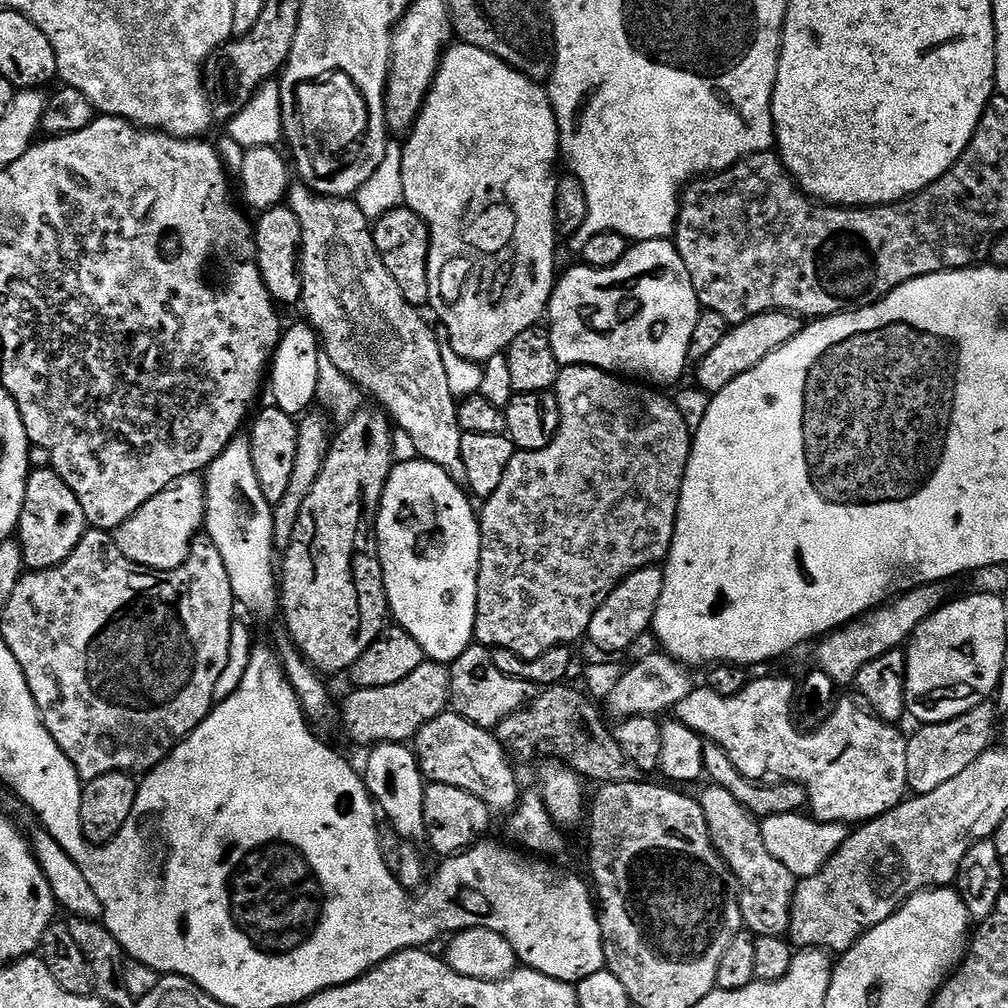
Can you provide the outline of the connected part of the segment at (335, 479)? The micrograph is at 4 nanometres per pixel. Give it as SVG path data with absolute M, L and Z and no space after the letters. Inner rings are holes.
M361 407L355 416L343 421L344 428L335 433L330 446L330 454L326 458L326 466L322 466L322 474L318 474L318 482L314 482L314 490L310 490L306 502L302 502L302 510L298 514L298 526L294 526L294 538L290 546L282 553L282 616L284 612L284 624L288 627L288 634L292 638L291 643L297 648L301 656L321 674L328 672L347 673L362 658L362 650L374 642L386 627L389 619L388 595L384 589L384 571L380 565L380 546L376 543L376 515L380 512L380 496L384 493L384 487L388 481L388 475L393 470L394 459L392 460L392 432L394 424L383 411L375 407Z

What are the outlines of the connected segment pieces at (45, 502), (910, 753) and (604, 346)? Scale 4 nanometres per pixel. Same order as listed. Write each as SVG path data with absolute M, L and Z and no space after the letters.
M50 466L29 471L26 498L18 525L18 543L24 549L24 567L33 572L66 562L87 532L90 525L82 510L82 502L74 498L74 490Z
M984 701L964 715L946 723L923 725L916 735L908 739L907 756L910 760L928 758L928 768L918 772L918 786L921 793L930 792L941 784L956 778L975 758L981 756L992 746L994 726L996 724L997 705L993 701Z
M671 239L642 240L633 243L622 262L614 266L579 267L557 279L552 297L548 299L546 320L550 325L557 362L561 366L585 364L604 372L639 378L656 386L674 383L683 374L684 367L689 367L690 337L694 334L694 326L698 326L702 311L686 262L682 262L675 243Z

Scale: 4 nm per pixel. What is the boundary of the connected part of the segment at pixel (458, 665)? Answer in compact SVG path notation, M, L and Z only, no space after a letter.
M475 642L459 658L452 661L448 673L450 674L448 703L451 711L466 718L466 722L474 722L474 726L479 728L495 730L503 720L510 718L510 714L528 707L538 695L537 685L522 678L510 678L510 674L502 674L502 670L494 666L491 651Z

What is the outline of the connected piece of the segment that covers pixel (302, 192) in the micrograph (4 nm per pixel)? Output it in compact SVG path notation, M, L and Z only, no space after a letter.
M293 187L291 191L289 191L286 200L287 203L294 210L294 214L296 215L296 217L298 218L298 222L302 226L302 246L300 247L300 276L302 277L302 279L304 279L304 281L302 282L302 294L300 295L300 299L302 301L302 309L304 308L305 314L308 315L305 316L307 323L311 324L312 327L316 329L316 335L320 337L323 355L328 356L330 358L330 362L334 362L334 366L338 366L338 370L342 370L342 374L346 374L346 378L350 378L351 380L353 380L356 383L356 387L360 389L361 393L368 395L369 392L369 394L377 400L377 402L375 401L375 403L379 405L379 407L383 409L383 411L387 413L389 417L391 417L391 419L394 421L395 427L399 429L399 431L401 428L401 430L404 431L410 439L412 439L412 444L414 447L416 447L415 455L419 457L419 459L429 460L430 462L434 462L438 466L442 466L442 468L446 470L449 474L451 474L458 482L466 481L466 466L464 465L464 459L462 458L462 438L464 437L464 433L460 430L458 414L456 413L456 409L458 407L458 398L450 390L450 382L446 378L446 366L442 362L442 350L440 349L441 337L439 335L436 336L435 330L432 329L431 326L428 325L422 317L420 317L421 309L417 307L417 305L408 304L406 302L406 298L402 298L402 290L398 290L398 282L394 282L394 278L390 278L390 270L386 270L386 266L382 262L382 258L380 257L380 255L378 254L378 250L374 246L374 238L372 237L370 220L364 216L362 210L357 204L357 201L352 198L341 198L339 196L319 196L319 194L312 191L311 187L299 187L300 188Z

